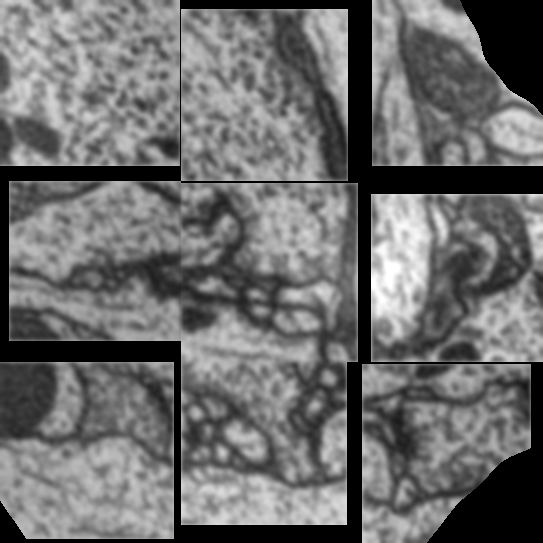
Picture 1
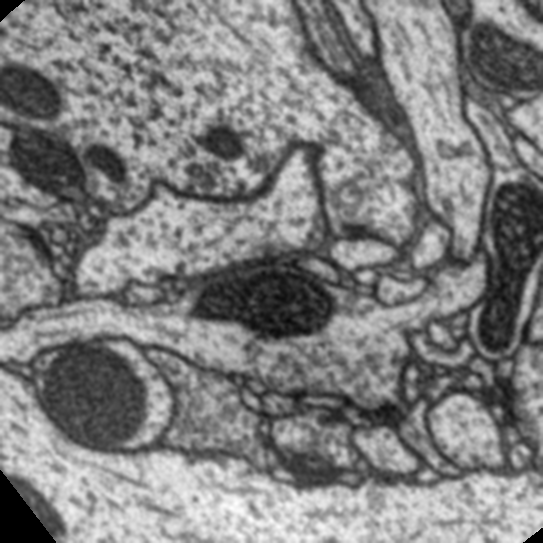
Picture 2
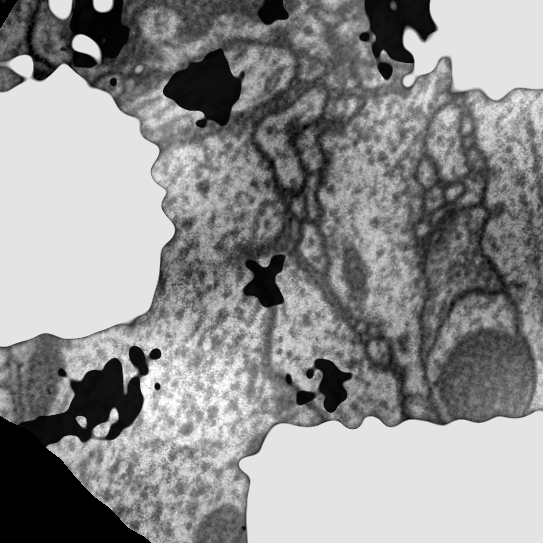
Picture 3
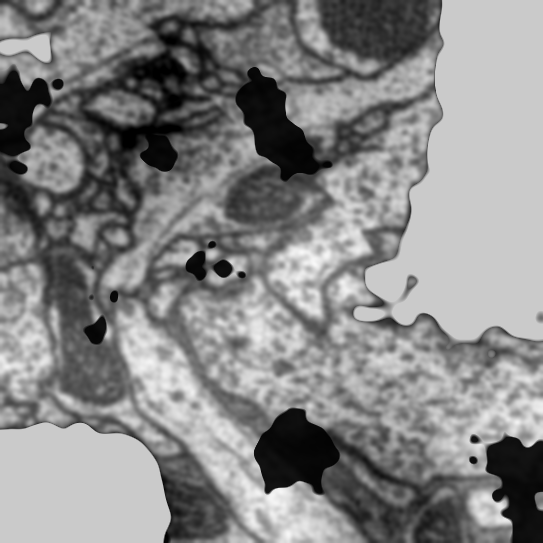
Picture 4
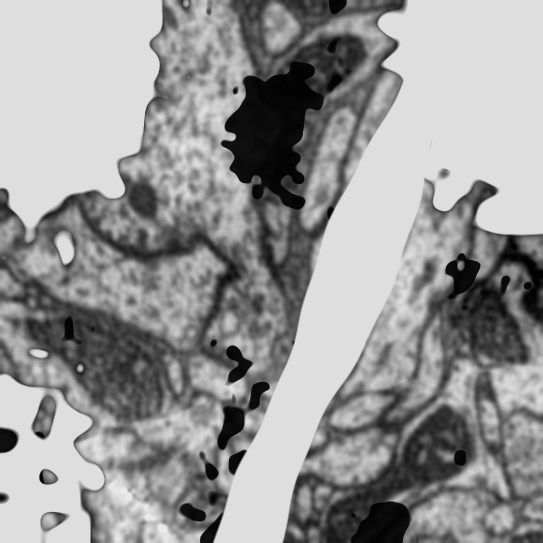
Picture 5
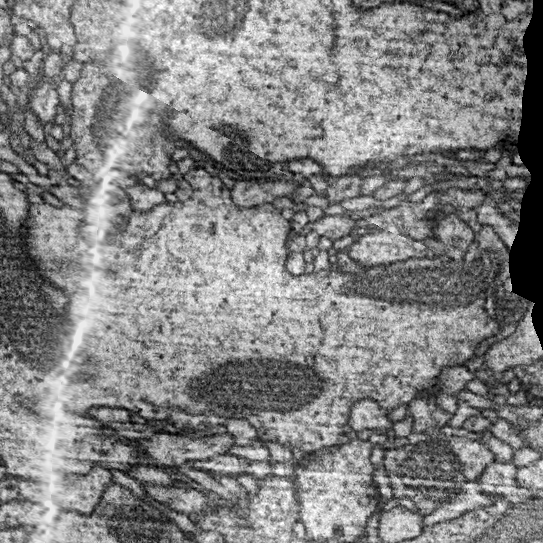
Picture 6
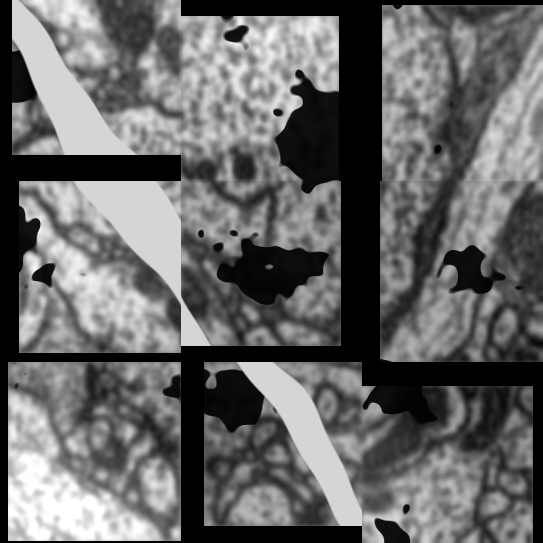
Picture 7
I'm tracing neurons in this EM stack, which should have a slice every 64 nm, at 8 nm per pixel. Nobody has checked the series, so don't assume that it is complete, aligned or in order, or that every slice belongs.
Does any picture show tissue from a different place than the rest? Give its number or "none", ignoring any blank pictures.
6

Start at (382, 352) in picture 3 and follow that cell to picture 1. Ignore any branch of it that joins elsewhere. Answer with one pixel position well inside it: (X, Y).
(90, 277)

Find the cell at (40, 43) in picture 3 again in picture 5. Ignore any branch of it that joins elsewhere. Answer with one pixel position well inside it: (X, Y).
(518, 384)

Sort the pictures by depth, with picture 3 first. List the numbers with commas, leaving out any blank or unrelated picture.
3, 1, 7, 4, 2, 5

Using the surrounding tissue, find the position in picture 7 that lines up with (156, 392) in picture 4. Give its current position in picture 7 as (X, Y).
(449, 324)

